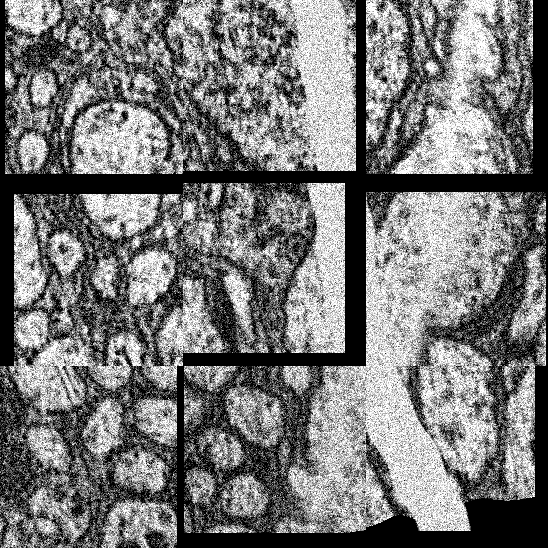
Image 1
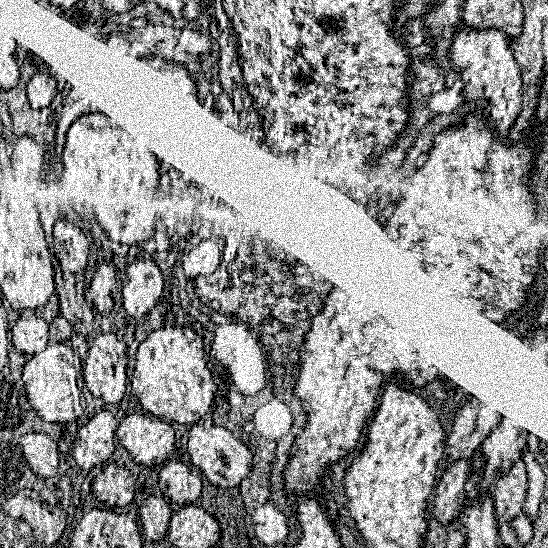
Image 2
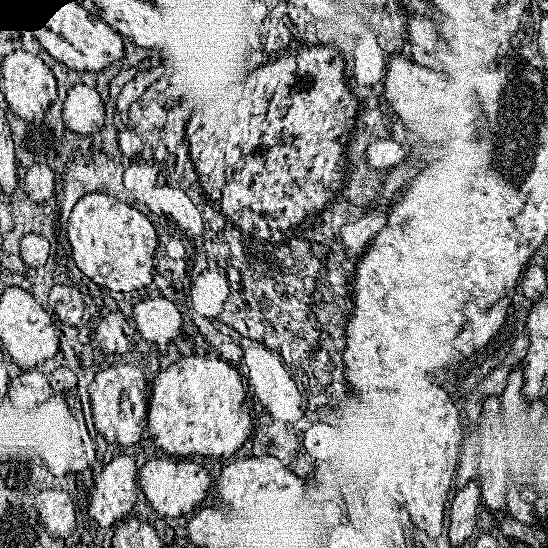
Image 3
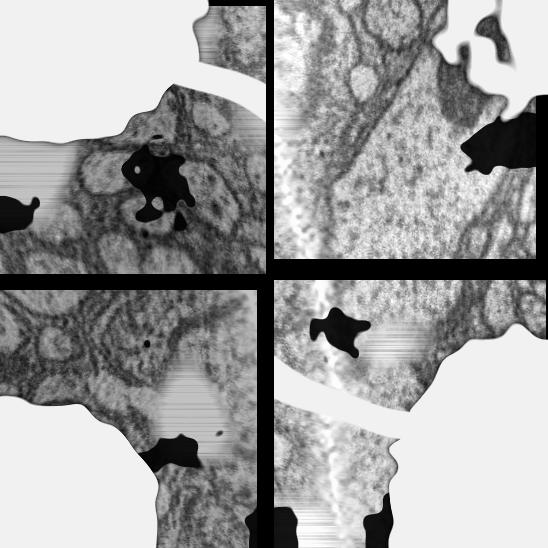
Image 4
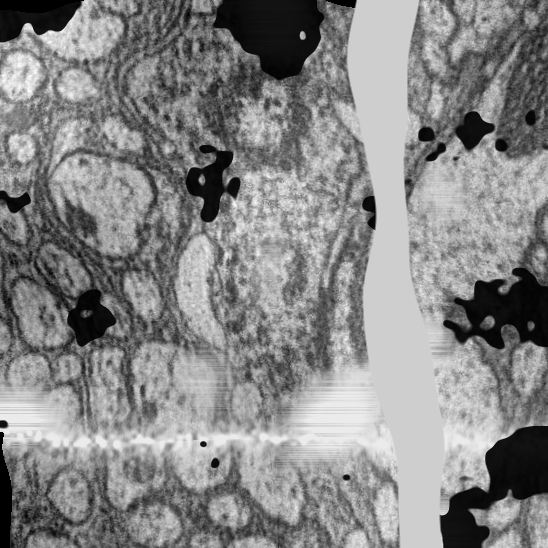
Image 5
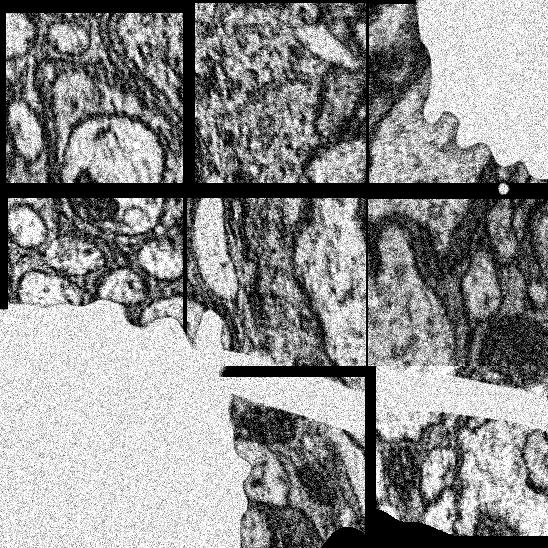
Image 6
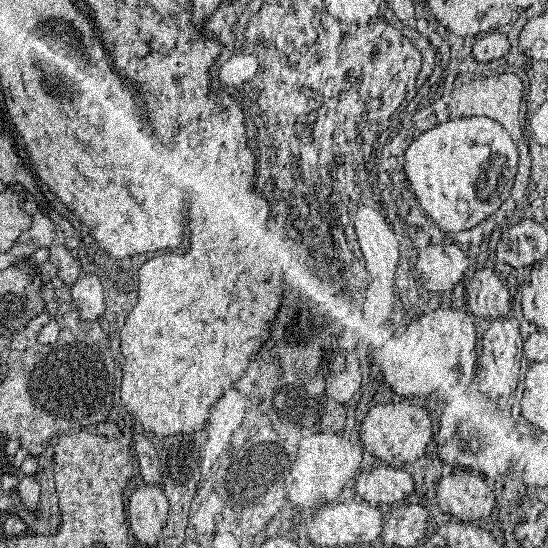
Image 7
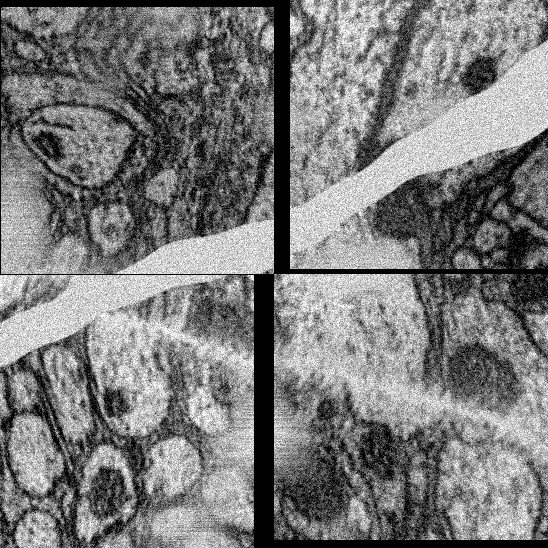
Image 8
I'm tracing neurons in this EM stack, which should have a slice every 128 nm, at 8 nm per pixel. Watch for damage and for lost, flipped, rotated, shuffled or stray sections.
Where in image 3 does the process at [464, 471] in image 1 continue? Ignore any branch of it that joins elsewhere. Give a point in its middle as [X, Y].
[418, 452]

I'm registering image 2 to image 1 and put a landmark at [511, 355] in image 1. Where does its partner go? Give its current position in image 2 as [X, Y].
[465, 434]

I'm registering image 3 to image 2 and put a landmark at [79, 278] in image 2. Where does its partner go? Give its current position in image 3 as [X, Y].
[82, 327]

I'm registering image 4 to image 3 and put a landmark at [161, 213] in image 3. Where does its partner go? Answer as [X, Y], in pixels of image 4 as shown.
[132, 420]

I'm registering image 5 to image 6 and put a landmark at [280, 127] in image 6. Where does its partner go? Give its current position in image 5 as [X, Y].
[286, 187]

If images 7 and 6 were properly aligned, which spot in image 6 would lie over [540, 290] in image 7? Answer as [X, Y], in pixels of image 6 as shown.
[61, 294]

